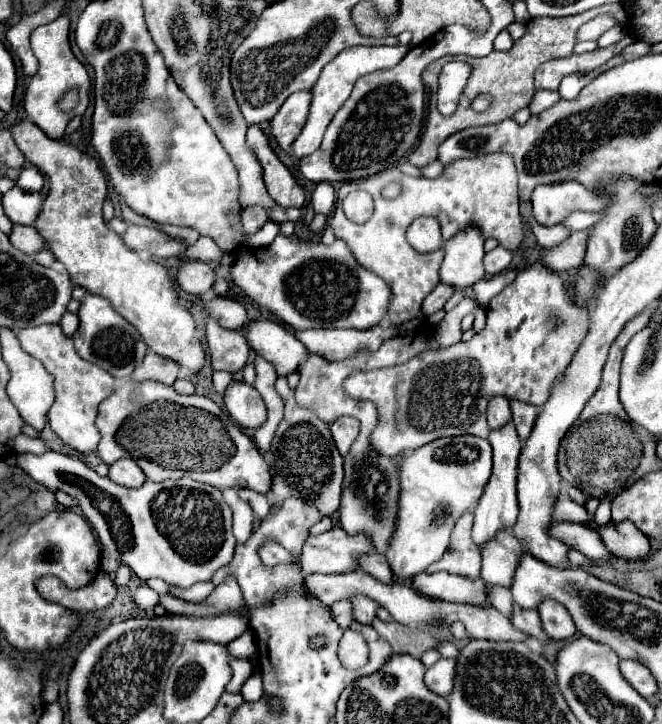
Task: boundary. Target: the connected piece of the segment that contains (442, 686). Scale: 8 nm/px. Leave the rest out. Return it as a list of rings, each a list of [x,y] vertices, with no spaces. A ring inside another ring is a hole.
[[[439,658],[431,668],[425,672],[425,684],[431,692],[445,696],[453,688],[453,676],[455,676],[455,660],[453,658]]]

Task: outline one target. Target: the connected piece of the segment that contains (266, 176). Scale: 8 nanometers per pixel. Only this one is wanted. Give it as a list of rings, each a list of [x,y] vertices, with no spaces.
[[[251,126],[247,130],[247,146],[255,152],[255,158],[263,168],[263,182],[269,196],[279,206],[301,208],[305,204],[305,192],[297,186],[291,172],[273,154],[267,136],[261,132],[259,126]]]

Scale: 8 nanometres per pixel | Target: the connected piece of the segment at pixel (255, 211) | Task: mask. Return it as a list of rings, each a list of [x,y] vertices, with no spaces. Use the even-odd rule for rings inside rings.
[[[259,206],[243,208],[243,212],[241,212],[241,224],[243,224],[243,228],[245,228],[247,234],[255,234],[265,222],[267,222],[267,212],[261,210]]]

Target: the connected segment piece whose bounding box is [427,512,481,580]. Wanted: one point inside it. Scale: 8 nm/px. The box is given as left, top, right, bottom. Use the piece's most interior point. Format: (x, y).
(463, 559)

